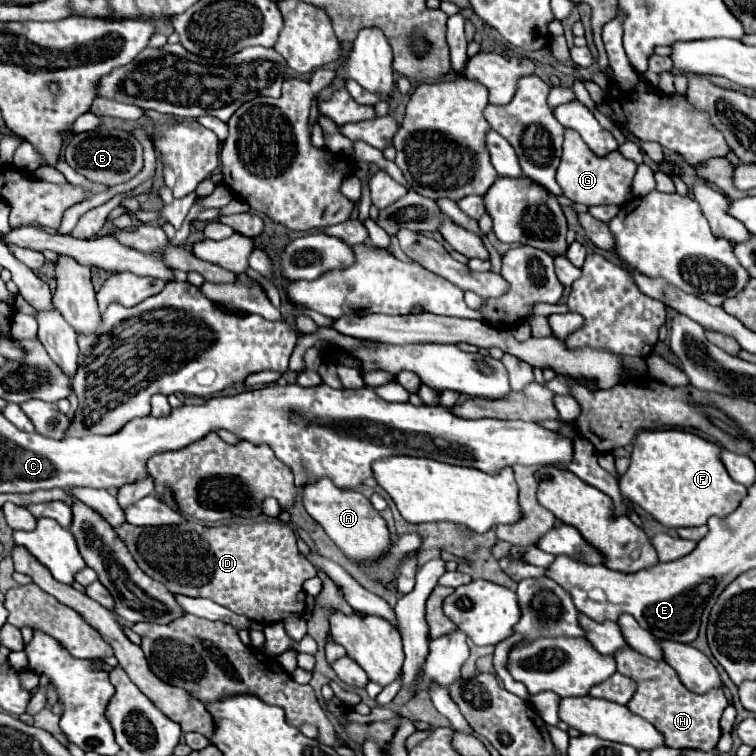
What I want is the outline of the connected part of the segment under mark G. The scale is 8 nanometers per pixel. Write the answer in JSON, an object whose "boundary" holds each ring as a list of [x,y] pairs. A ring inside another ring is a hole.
{"boundary":[[[566,129],[564,133],[564,153],[560,167],[556,171],[556,181],[562,187],[564,197],[582,205],[622,205],[628,199],[632,179],[636,175],[638,165],[632,159],[626,159],[620,151],[612,151],[610,155],[598,157],[576,131]]]}

